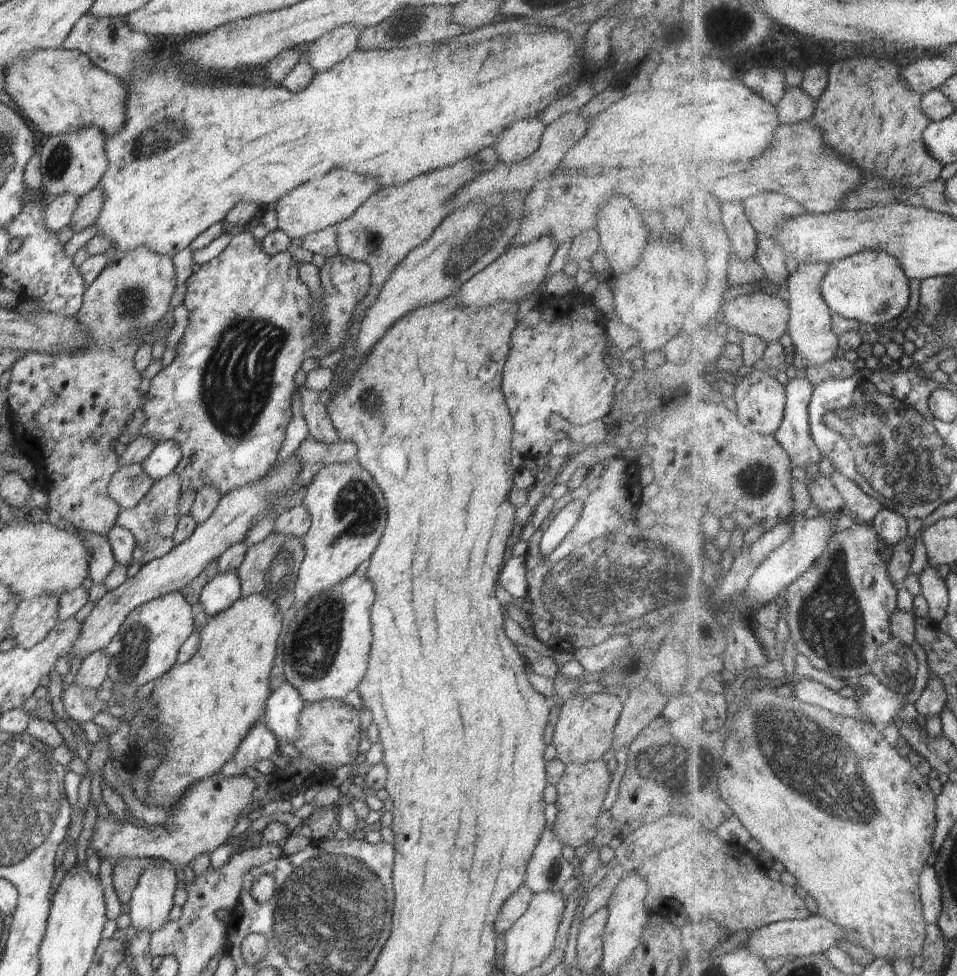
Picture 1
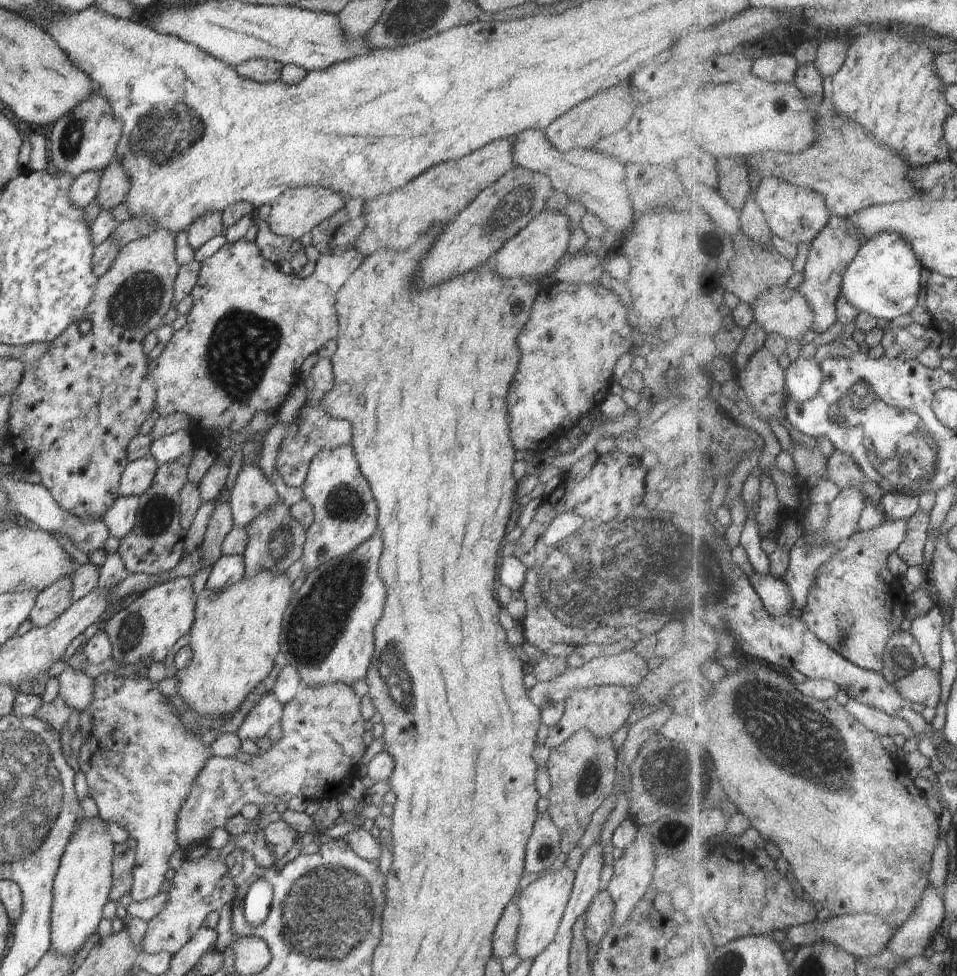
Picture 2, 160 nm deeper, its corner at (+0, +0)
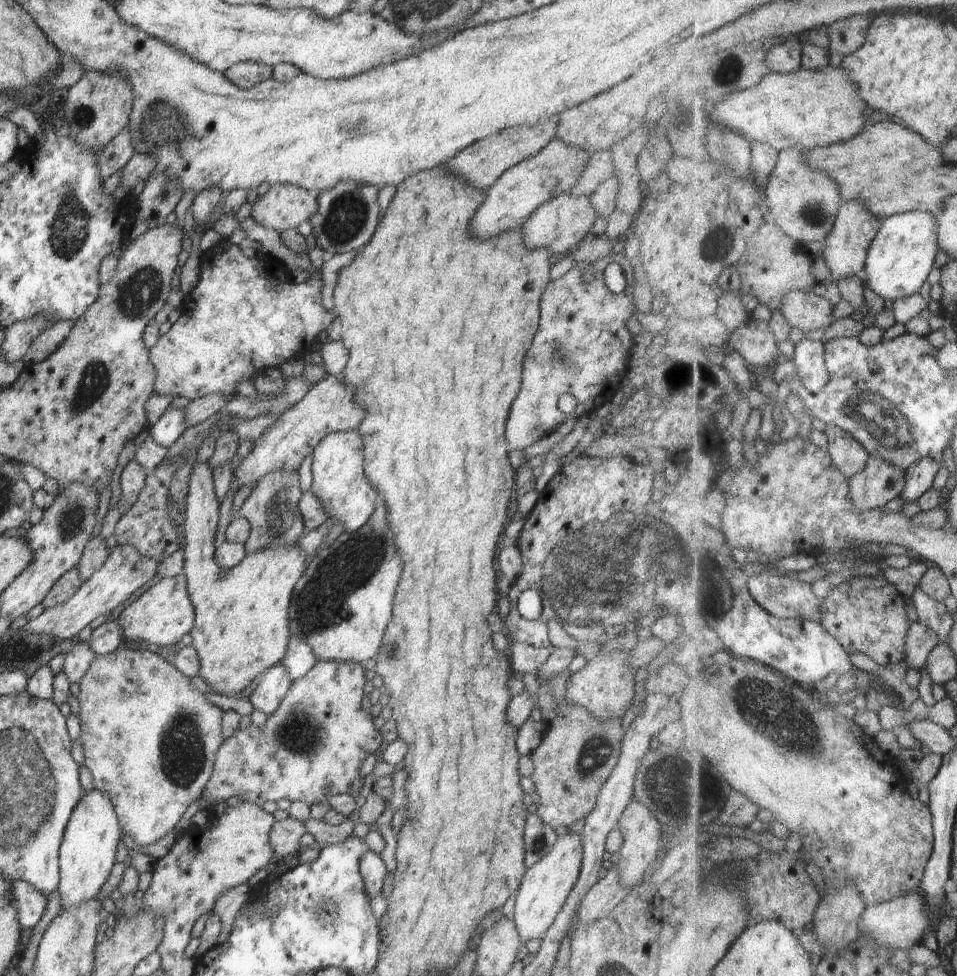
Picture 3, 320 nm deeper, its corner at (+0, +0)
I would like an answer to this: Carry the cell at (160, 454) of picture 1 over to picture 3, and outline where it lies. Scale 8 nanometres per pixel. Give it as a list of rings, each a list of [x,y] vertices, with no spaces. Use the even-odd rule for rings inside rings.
[[[168,408],[160,414],[158,422],[149,428],[150,438],[168,449],[188,428],[184,420],[184,412],[180,408]]]

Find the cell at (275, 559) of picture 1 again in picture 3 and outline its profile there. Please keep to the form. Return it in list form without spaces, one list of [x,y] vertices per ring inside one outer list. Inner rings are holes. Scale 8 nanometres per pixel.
[[[272,472],[262,476],[252,488],[250,496],[242,504],[238,515],[250,524],[251,533],[244,544],[247,554],[260,552],[264,548],[282,548],[290,544],[299,544],[306,534],[302,516],[300,516],[299,499],[303,492],[299,484],[299,472]]]

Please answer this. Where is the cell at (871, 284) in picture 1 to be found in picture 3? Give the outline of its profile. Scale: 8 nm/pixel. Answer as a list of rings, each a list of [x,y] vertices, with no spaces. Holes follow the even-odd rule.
[[[910,212],[886,219],[872,248],[863,274],[866,283],[893,301],[912,296],[928,282],[940,252],[940,222],[934,213]]]

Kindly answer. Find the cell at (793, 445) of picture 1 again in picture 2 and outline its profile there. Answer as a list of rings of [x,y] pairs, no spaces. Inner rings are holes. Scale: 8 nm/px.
[[[815,356],[800,357],[794,361],[787,370],[789,400],[796,400],[798,404],[806,404],[812,398],[816,398],[826,380],[823,368],[824,366],[818,364]]]

